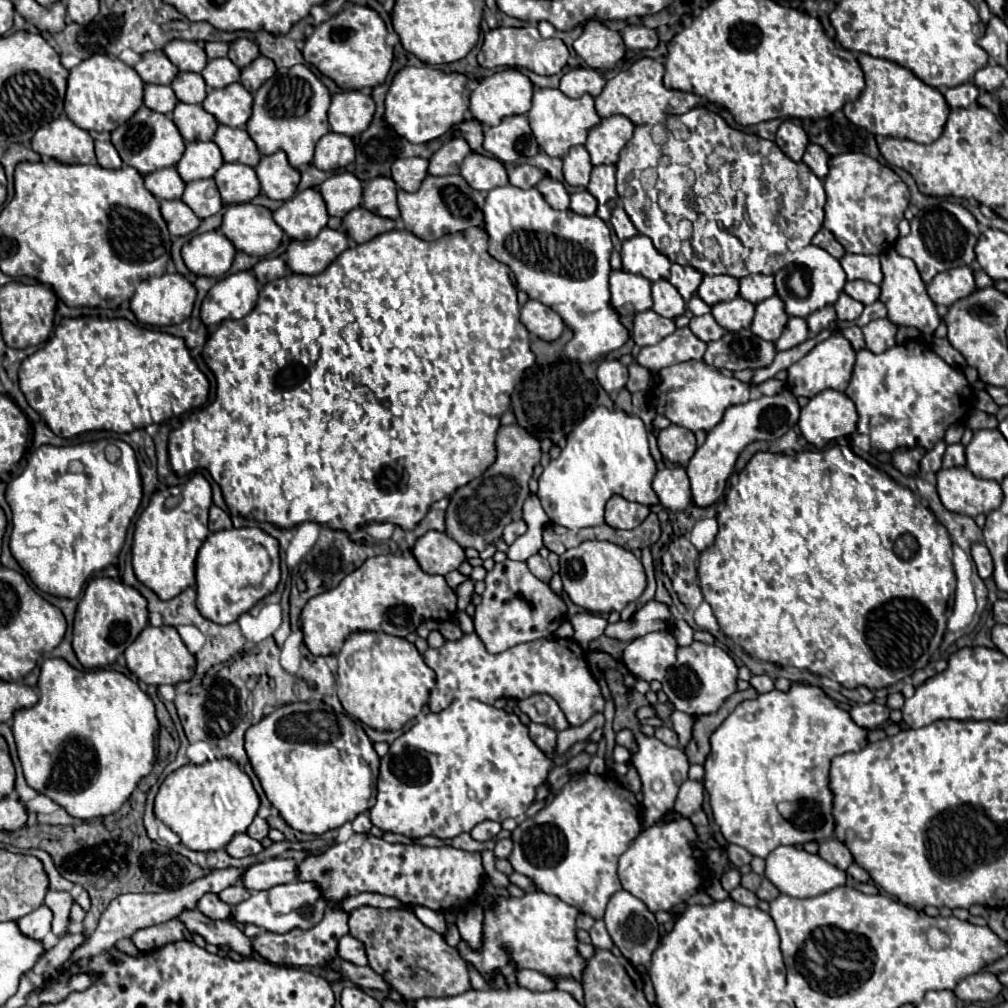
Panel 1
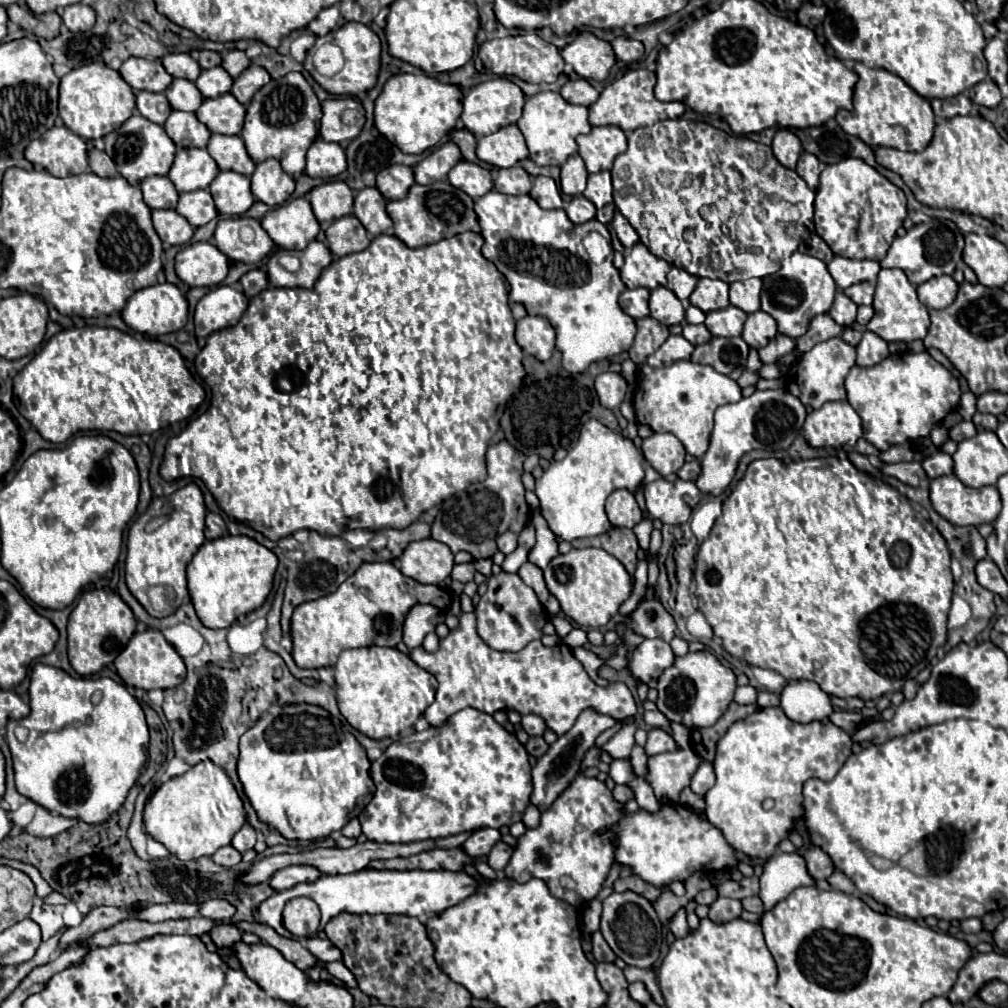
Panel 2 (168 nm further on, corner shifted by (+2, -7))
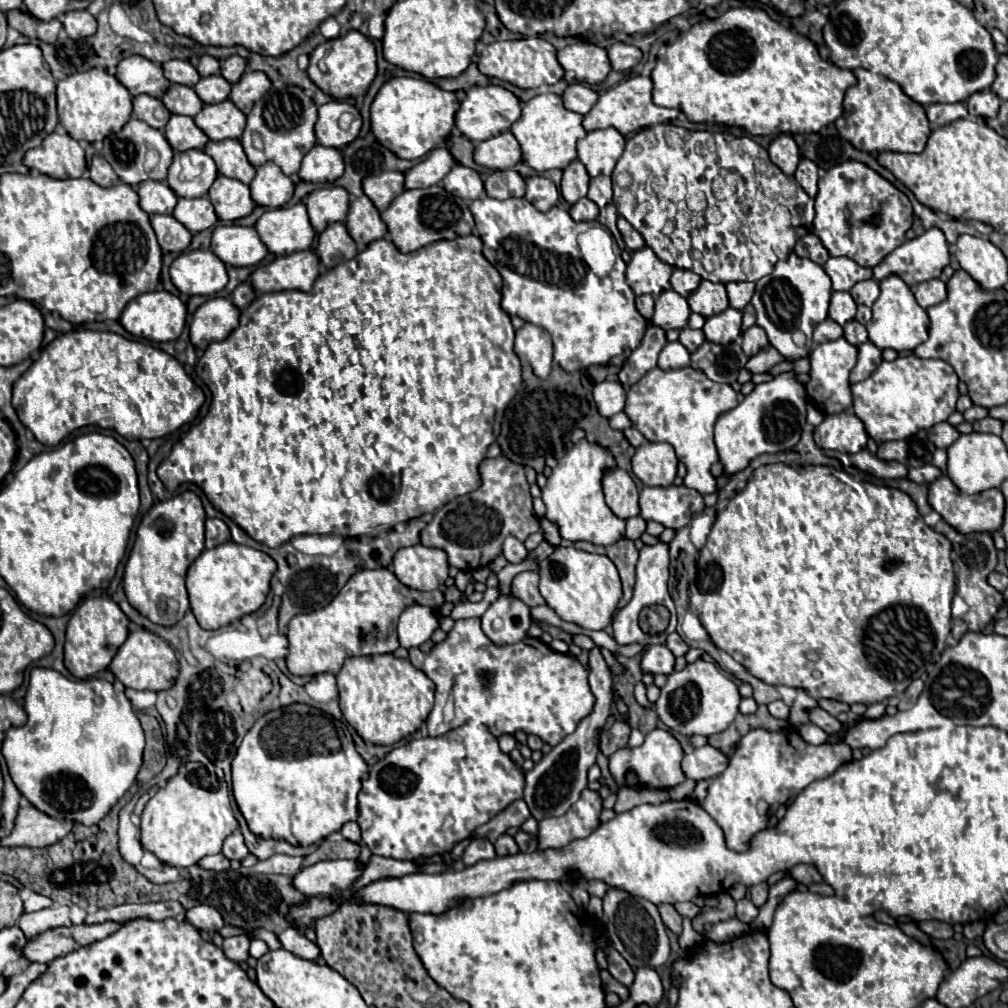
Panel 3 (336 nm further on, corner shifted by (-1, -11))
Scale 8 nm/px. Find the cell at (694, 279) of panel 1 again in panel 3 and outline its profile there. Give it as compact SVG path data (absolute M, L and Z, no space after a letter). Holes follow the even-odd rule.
M674 268L672 278L670 278L672 290L676 290L684 298L688 298L690 292L694 292L700 282L702 282L702 278L698 274L694 274L690 270L684 270L684 268Z

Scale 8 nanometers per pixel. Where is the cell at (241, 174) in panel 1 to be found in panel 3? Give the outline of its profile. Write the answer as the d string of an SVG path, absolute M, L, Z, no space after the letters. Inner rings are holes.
M218 176L208 192L214 210L218 212L220 220L238 220L248 216L254 210L254 202L250 198L250 188L240 180Z

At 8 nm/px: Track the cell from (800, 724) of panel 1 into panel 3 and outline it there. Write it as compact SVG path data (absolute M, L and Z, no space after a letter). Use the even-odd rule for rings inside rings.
M750 730L738 744L738 750L732 754L728 768L710 780L708 794L700 804L722 828L726 846L730 850L746 850L748 840L768 826L768 818L762 818L756 810L758 800L766 800L776 810L786 800L794 798L810 782L826 778L836 772L838 766L852 760L850 746L844 742L810 746L798 732L766 732Z

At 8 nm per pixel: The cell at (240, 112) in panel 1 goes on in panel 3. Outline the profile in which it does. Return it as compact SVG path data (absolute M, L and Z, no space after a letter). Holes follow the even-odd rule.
M230 100L202 106L194 122L210 140L236 140L246 128L246 116Z

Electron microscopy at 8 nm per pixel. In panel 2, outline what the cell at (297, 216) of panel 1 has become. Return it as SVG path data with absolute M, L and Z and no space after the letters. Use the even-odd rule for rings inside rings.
M295 198L269 210L263 216L261 226L267 230L271 240L285 250L303 250L321 230L307 198Z

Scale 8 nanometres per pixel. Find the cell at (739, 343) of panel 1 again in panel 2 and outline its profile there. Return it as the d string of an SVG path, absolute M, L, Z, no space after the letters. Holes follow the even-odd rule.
M713 338L707 344L695 346L691 356L697 364L709 364L721 374L731 374L737 366L745 366L749 346L743 338Z

